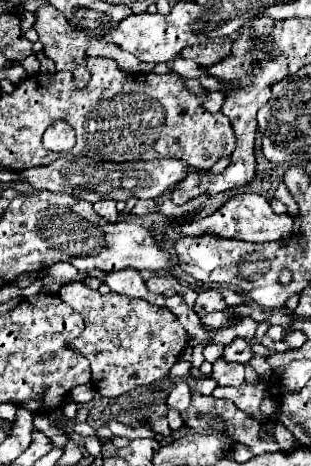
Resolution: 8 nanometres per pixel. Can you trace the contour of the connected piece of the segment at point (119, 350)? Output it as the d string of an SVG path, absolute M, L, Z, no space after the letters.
M83 282L63 286L59 296L85 320L85 330L71 342L71 348L91 362L93 384L101 396L119 398L137 386L163 380L187 346L189 336L169 308L117 292L101 296Z

